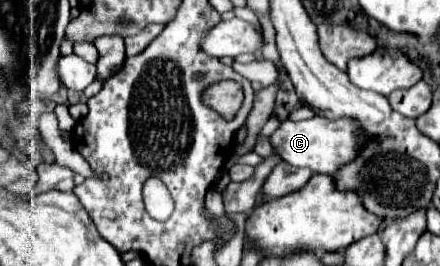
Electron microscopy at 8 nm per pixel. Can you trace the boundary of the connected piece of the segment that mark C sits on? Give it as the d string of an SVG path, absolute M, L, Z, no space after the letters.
M314 116L304 122L282 122L278 130L270 136L272 148L278 150L280 160L288 162L296 168L310 168L314 174L328 174L332 176L340 166L348 164L356 158L362 140L354 136L354 122L348 118L328 120L324 116Z

